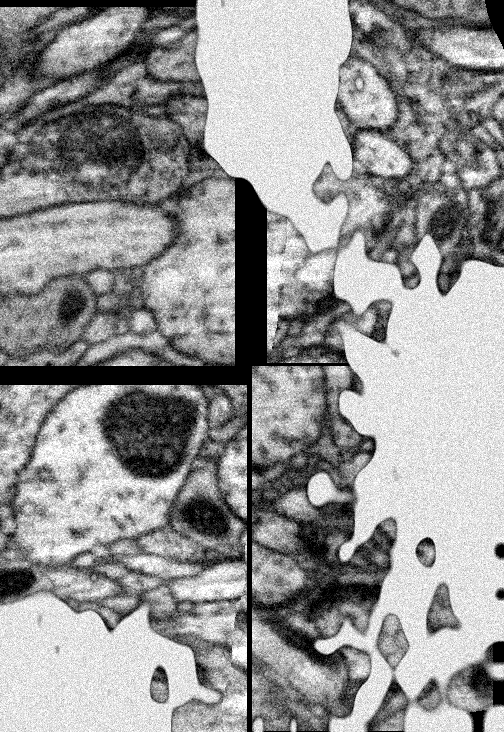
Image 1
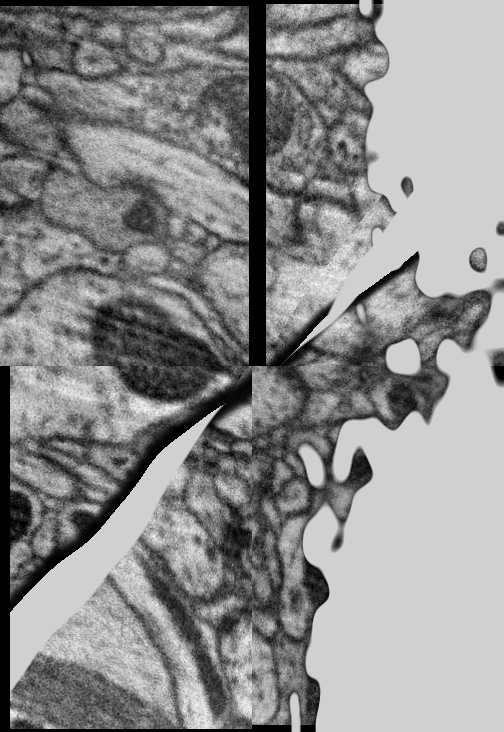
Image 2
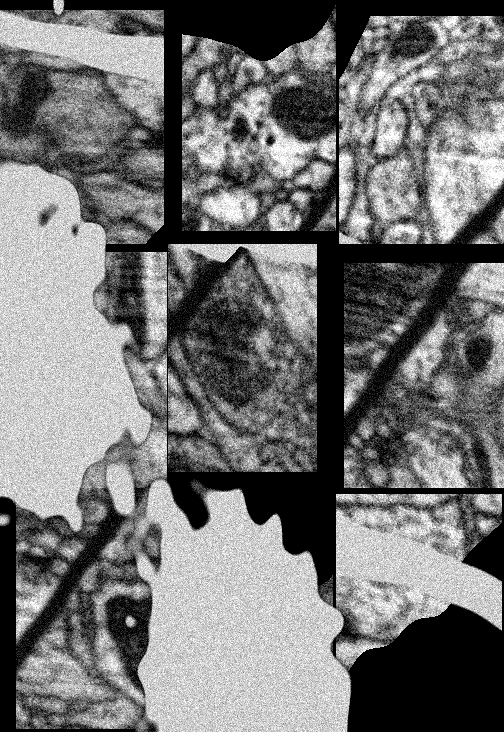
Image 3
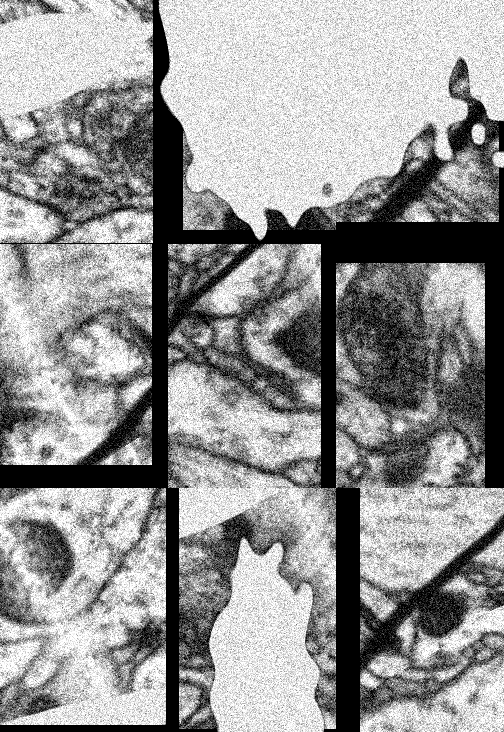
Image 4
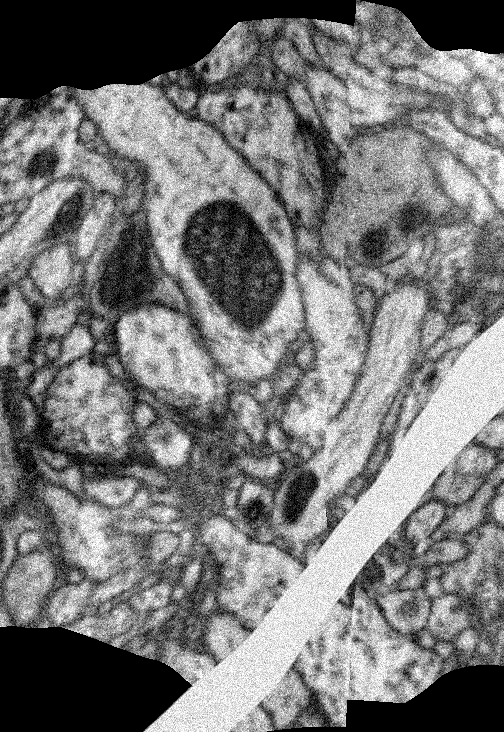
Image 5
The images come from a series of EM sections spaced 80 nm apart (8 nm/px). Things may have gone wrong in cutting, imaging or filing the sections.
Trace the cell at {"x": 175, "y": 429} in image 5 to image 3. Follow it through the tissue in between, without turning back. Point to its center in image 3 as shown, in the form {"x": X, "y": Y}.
{"x": 283, "y": 222}

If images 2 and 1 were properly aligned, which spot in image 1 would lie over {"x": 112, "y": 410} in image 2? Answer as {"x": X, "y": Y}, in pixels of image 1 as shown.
{"x": 131, "y": 504}

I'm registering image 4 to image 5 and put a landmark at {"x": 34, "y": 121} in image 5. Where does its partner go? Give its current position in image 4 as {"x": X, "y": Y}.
{"x": 483, "y": 606}

